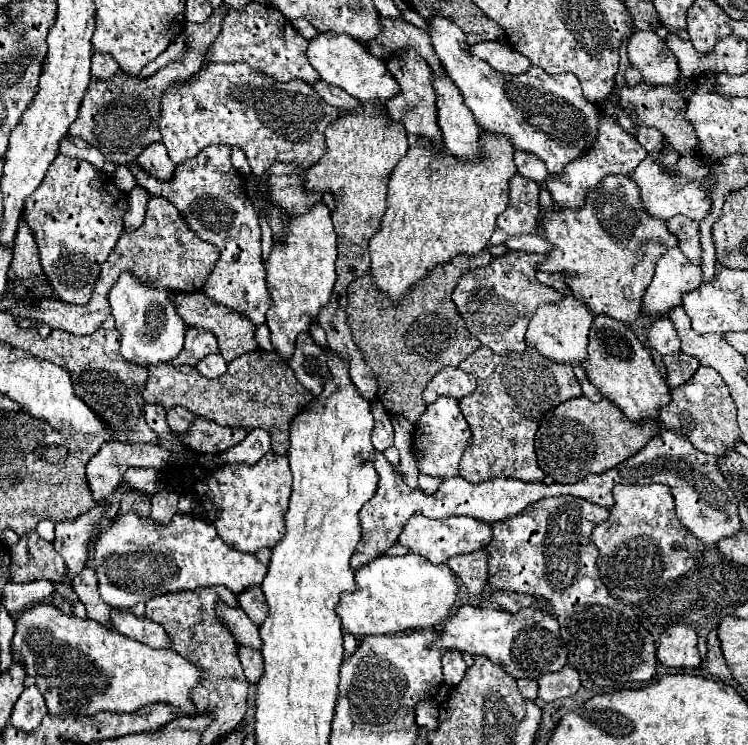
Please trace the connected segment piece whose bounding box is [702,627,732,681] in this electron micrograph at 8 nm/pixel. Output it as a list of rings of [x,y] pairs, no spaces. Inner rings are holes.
[[[716,627],[708,633],[708,659],[702,663],[702,669],[708,671],[714,677],[720,677],[720,679],[726,679],[726,681],[732,679],[732,673],[726,667],[724,657],[722,657],[722,647],[720,647],[720,641],[718,641],[718,629]]]

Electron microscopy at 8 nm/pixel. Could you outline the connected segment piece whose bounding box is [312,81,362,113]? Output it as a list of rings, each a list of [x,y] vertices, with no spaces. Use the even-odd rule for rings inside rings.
[[[318,81],[318,83],[314,83],[312,87],[316,89],[316,93],[318,93],[326,103],[334,105],[334,107],[340,109],[340,111],[356,111],[356,113],[358,113],[358,109],[362,109],[362,103],[360,103],[358,99],[354,99],[354,97],[342,93],[342,89],[336,89],[336,87],[332,87],[332,85],[326,85],[324,81]]]

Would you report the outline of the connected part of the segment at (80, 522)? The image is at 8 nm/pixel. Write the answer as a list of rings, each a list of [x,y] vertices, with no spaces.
[[[108,501],[98,503],[94,509],[78,515],[74,521],[56,523],[56,539],[54,547],[64,557],[68,567],[68,581],[78,575],[78,571],[84,569],[88,561],[88,547],[100,529],[100,519],[104,517],[106,507],[110,507]]]

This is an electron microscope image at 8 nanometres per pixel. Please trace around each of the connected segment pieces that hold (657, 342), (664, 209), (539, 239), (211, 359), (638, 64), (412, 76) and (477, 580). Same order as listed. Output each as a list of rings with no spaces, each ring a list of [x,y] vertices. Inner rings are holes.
[[[658,319],[648,331],[648,341],[660,355],[680,353],[678,333],[674,329],[674,323],[670,323],[670,319]]]
[[[648,153],[648,157],[632,171],[632,181],[640,187],[642,207],[650,217],[666,221],[672,219],[674,215],[686,215],[694,221],[700,221],[702,217],[708,215],[712,207],[712,199],[700,187],[700,181],[706,179],[708,175],[710,175],[710,165],[700,159],[692,159],[690,155],[680,157],[674,171],[666,171],[658,165],[658,153]]]
[[[522,235],[522,237],[510,237],[506,247],[514,251],[526,251],[526,253],[550,253],[550,241],[546,235]]]
[[[206,355],[198,365],[196,365],[198,371],[204,373],[204,377],[208,379],[216,379],[220,375],[226,373],[226,361],[222,355]]]
[[[636,31],[630,37],[628,61],[642,73],[642,83],[650,87],[678,81],[676,59],[654,31]]]
[[[406,51],[406,53],[400,53],[398,57],[392,57],[386,63],[386,67],[392,73],[392,77],[400,83],[400,89],[402,89],[402,93],[398,97],[394,97],[392,101],[386,103],[388,115],[394,121],[402,123],[410,135],[426,137],[426,139],[442,145],[442,131],[438,129],[436,91],[432,87],[432,69],[428,67],[428,63],[422,61],[422,57],[416,51]]]
[[[485,549],[474,551],[470,555],[456,555],[450,557],[448,563],[452,565],[454,573],[462,581],[462,585],[468,589],[470,595],[480,595],[480,591],[486,585],[488,573],[487,555]]]

